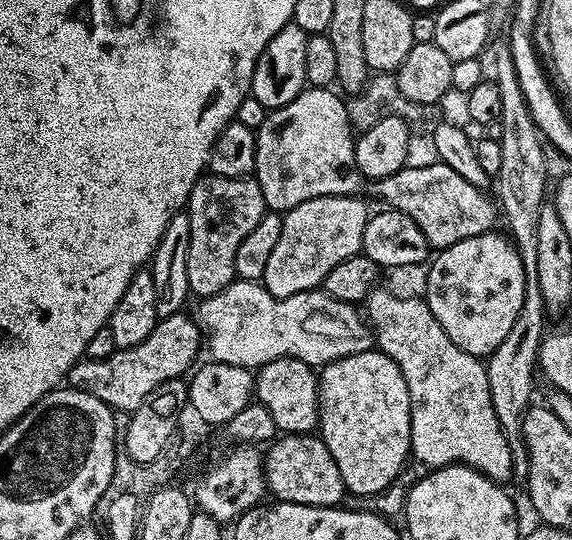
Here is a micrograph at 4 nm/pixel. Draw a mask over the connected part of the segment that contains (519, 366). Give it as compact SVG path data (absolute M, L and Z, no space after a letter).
M501 41L495 47L495 75L493 81L501 92L500 123L502 136L498 139L501 145L501 168L495 176L497 193L495 192L500 212L503 213L509 225L509 235L518 255L521 257L522 268L525 269L525 296L521 310L514 321L509 334L497 345L492 355L486 356L485 366L489 377L489 397L493 397L493 413L497 413L497 421L509 441L511 450L511 465L514 478L519 481L527 478L527 446L523 444L523 414L532 406L531 390L534 389L535 375L537 379L537 364L539 347L547 331L545 317L547 310L537 274L538 248L538 218L546 202L547 163L542 136L536 123L529 113L528 103L521 93L520 82L517 81L515 65L508 42Z

